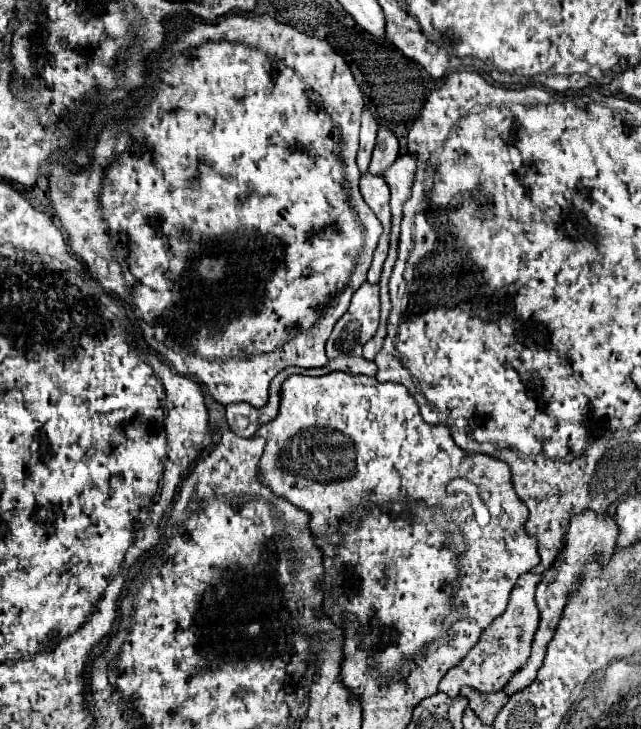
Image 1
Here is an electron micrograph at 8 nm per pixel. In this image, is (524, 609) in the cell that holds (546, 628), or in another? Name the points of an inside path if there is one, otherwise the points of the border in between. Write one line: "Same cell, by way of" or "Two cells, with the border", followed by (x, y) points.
Two cells, with the border (515, 673), (521, 670), (530, 658), (531, 644), (538, 630), (540, 614), (535, 602), (535, 590), (541, 575)

